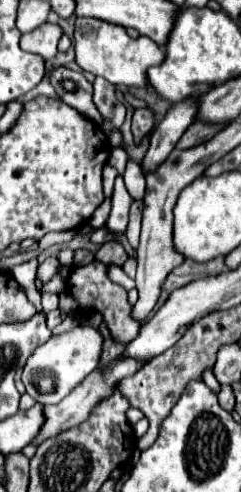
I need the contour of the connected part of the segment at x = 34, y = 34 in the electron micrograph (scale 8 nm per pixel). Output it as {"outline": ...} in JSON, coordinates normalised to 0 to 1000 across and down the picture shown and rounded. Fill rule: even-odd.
{"outline":[[[170,49],[162,57],[87,73],[87,98],[104,106],[137,106],[178,114],[187,122],[237,110],[237,85],[261,73],[261,61],[237,49]]]}

